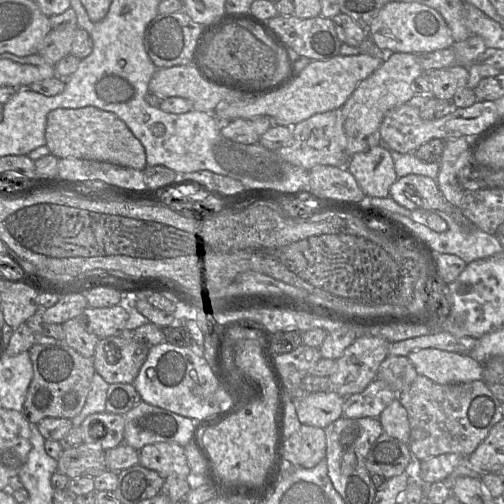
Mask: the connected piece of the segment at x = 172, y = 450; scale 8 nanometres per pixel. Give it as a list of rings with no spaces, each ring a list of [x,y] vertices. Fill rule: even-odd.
[[[155,443],[144,446],[139,453],[139,464],[157,472],[163,479],[186,479],[191,473],[184,447],[175,443]]]

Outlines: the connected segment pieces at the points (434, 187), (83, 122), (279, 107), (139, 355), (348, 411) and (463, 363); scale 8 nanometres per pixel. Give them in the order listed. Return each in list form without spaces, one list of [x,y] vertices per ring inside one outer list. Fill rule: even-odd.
[[[409,174],[398,178],[389,189],[389,197],[410,211],[443,211],[454,218],[463,232],[475,229],[475,225],[463,215],[460,207],[446,201],[436,180],[427,176]]]
[[[94,106],[50,111],[47,115],[45,138],[45,146],[58,159],[103,161],[142,171],[147,167],[145,149],[126,124],[114,113]]]
[[[367,52],[350,56],[339,54],[327,60],[314,60],[303,67],[298,76],[285,87],[262,96],[245,96],[240,101],[219,103],[213,115],[220,123],[237,118],[267,116],[272,119],[273,124],[292,127],[315,114],[340,110],[358,84],[370,76],[382,61]]]
[[[122,336],[99,339],[92,358],[95,371],[108,384],[133,384],[149,349],[144,343]]]
[[[375,378],[362,392],[345,398],[343,417],[346,418],[378,418],[382,411],[395,399],[395,392],[384,381]]]
[[[427,348],[408,354],[418,375],[441,385],[466,383],[483,379],[483,366],[468,354]]]

